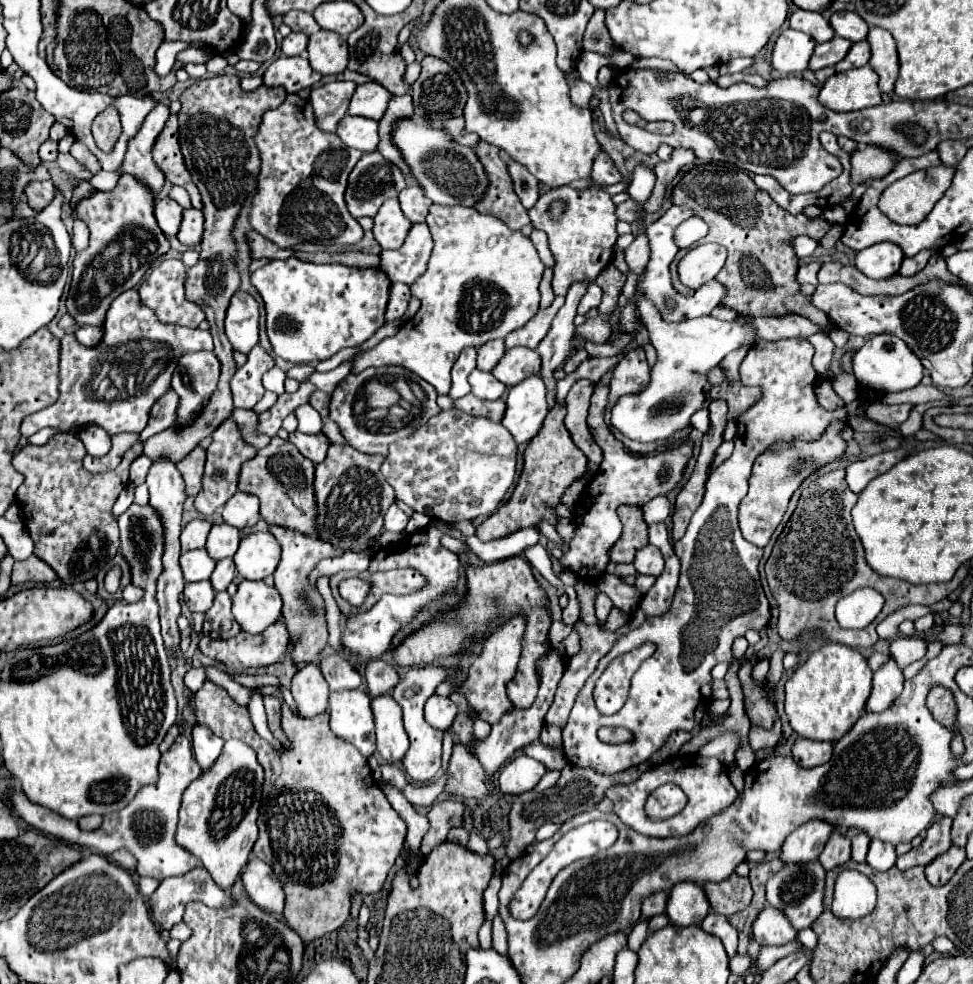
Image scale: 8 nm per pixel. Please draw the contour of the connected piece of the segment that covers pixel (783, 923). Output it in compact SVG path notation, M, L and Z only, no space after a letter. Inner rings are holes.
M766 907L758 913L752 931L758 945L784 945L796 937L796 929L788 917L774 907Z

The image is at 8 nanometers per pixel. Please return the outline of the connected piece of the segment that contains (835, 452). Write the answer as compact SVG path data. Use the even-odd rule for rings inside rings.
M832 421L832 425L826 427L826 433L818 441L792 441L792 443L778 443L766 453L758 455L752 467L752 479L750 479L750 491L740 503L740 529L746 541L750 541L756 547L766 547L772 533L776 531L778 523L782 521L782 515L786 513L788 501L792 493L802 485L806 477L816 473L820 467L842 459L846 453L848 443L842 439L842 429L850 427L850 421Z

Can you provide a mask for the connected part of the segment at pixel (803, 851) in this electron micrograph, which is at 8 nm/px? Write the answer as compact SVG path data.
M808 821L800 825L782 845L784 863L808 863L818 859L834 827L826 821Z

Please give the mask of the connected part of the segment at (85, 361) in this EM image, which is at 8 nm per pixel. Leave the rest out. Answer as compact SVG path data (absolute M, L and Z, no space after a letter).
M130 289L124 291L120 297L116 297L106 313L104 321L104 337L98 347L84 347L78 343L78 339L68 333L62 337L60 347L60 397L54 405L28 415L22 421L22 435L34 435L36 431L44 427L58 427L66 433L78 433L84 425L102 425L110 435L130 431L140 433L148 423L148 413L156 399L160 399L170 389L170 377L178 363L178 357L182 357L184 351L212 351L212 335L210 331L180 327L180 325L166 325L158 321L154 311L150 311L146 305L142 305L138 291Z

